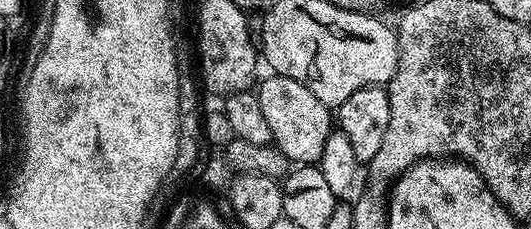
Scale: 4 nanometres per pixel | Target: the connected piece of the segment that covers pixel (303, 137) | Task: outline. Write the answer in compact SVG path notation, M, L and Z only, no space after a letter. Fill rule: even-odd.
M270 75L260 85L256 89L260 111L264 111L264 119L272 130L270 140L278 152L286 156L287 162L297 163L299 166L318 163L321 152L324 151L325 140L332 132L331 106L320 103L320 99L316 99L316 95L308 91L308 87L291 77Z

